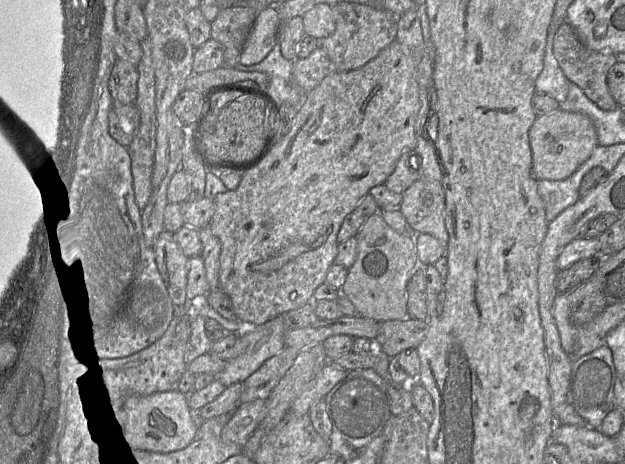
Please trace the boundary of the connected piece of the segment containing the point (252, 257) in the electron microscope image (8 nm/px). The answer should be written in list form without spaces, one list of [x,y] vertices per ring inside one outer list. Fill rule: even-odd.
[[[394,40],[374,59],[361,68],[348,72],[335,72],[327,76],[319,86],[312,90],[303,100],[292,121],[291,129],[279,140],[269,155],[256,167],[243,173],[237,189],[216,195],[213,199],[214,215],[208,225],[212,234],[221,244],[219,288],[231,300],[237,319],[254,326],[263,325],[280,315],[311,304],[317,287],[326,283],[329,268],[334,264],[338,253],[337,235],[345,217],[355,211],[359,202],[369,191],[383,185],[394,172],[397,162],[406,150],[415,150],[415,124],[421,109],[419,85],[416,80],[416,63],[412,52]]]

